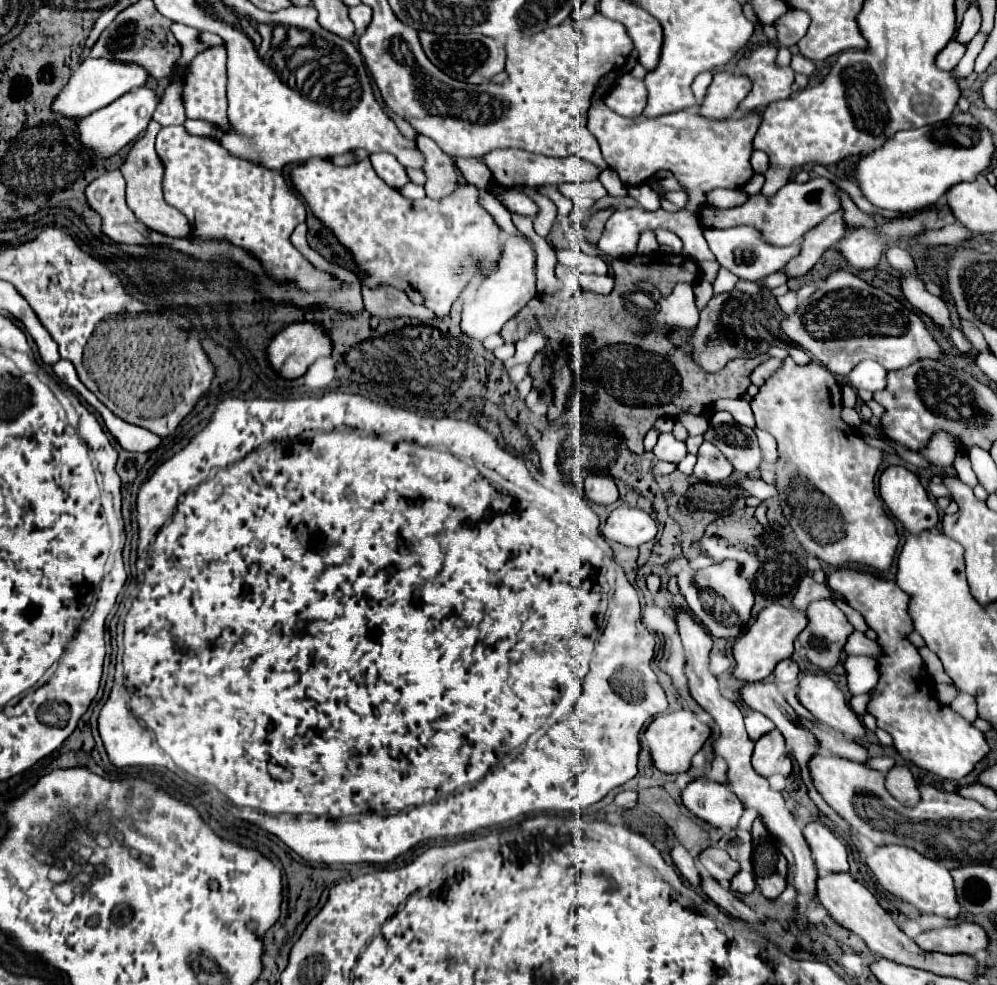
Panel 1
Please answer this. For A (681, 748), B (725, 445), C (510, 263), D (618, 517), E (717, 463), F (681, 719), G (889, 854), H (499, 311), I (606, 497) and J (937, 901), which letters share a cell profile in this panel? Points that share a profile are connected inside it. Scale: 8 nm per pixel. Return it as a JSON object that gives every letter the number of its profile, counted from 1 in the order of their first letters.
{"A":1,"B":2,"C":3,"D":4,"E":5,"F":1,"G":6,"H":3,"I":7,"J":6}

